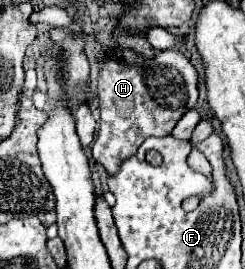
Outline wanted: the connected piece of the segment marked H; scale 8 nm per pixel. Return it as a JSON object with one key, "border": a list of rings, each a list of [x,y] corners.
{"border":[[[123,48],[115,50],[113,58],[103,62],[99,74],[101,120],[97,140],[93,142],[93,158],[113,176],[121,168],[121,162],[137,152],[145,138],[171,134],[185,110],[197,102],[199,76],[193,64],[177,50],[163,50],[153,58],[143,58]]]}

